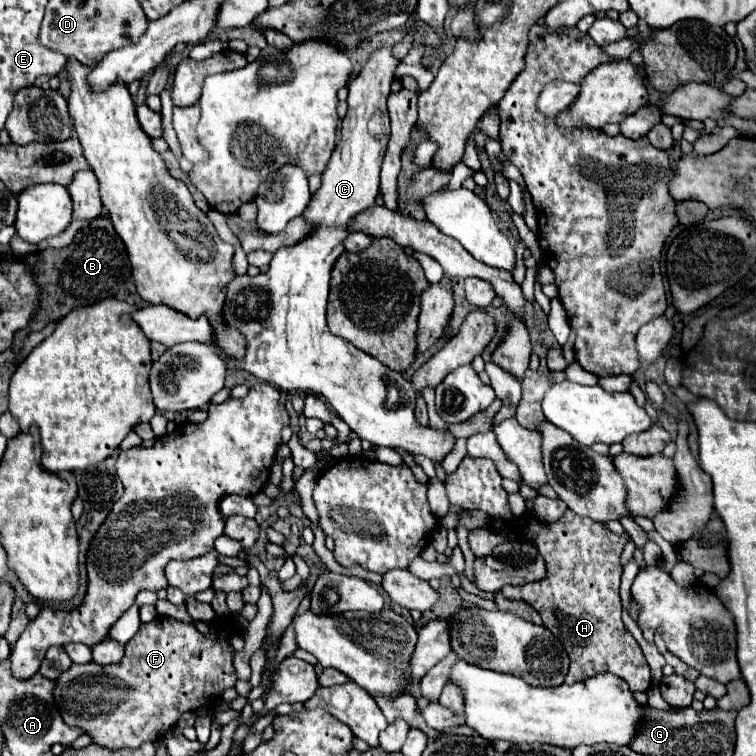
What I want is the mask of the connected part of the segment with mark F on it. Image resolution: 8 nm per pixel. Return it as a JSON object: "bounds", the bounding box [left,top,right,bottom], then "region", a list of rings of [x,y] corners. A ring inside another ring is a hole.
{"bounds":[54,616,236,750],"region":[[[156,616],[152,622],[142,624],[138,634],[126,644],[126,654],[120,664],[72,664],[66,672],[62,672],[54,686],[54,700],[62,720],[74,728],[82,728],[82,732],[88,734],[94,744],[110,750],[138,748],[142,742],[162,740],[162,736],[178,722],[184,712],[196,710],[204,702],[210,706],[216,704],[220,692],[236,684],[230,646],[232,632],[236,632],[234,624],[224,618],[216,618],[212,622],[212,632],[204,636],[194,624],[186,624],[168,616]]]}

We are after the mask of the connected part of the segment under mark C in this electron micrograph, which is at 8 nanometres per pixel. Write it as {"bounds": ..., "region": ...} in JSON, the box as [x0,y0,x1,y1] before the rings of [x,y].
{"bounds":[224,46,456,462],"region":[[[392,46],[378,48],[372,52],[372,56],[368,58],[360,74],[350,82],[348,112],[342,120],[342,138],[338,146],[334,148],[332,158],[322,174],[322,186],[312,194],[312,200],[302,214],[302,218],[306,220],[312,232],[308,232],[308,236],[302,238],[298,244],[280,248],[278,252],[274,252],[266,274],[258,274],[256,278],[250,278],[248,274],[236,276],[228,284],[224,318],[230,326],[238,328],[246,336],[246,358],[244,362],[240,362],[240,368],[276,386],[281,392],[282,406],[285,406],[290,390],[320,394],[336,410],[336,414],[350,426],[350,430],[358,434],[360,440],[368,440],[372,446],[390,446],[390,448],[408,450],[410,454],[424,454],[430,460],[440,462],[452,450],[456,440],[448,430],[442,434],[430,426],[420,426],[416,422],[414,418],[416,394],[410,382],[400,372],[388,368],[374,356],[368,356],[366,352],[358,350],[350,342],[334,336],[326,324],[330,270],[334,268],[334,262],[338,260],[338,256],[346,252],[344,240],[346,236],[352,234],[350,222],[360,212],[376,204],[376,196],[380,190],[380,164],[390,140],[390,120],[386,110],[386,98],[390,94],[390,86],[392,86],[398,64],[400,60],[392,54]]]}

